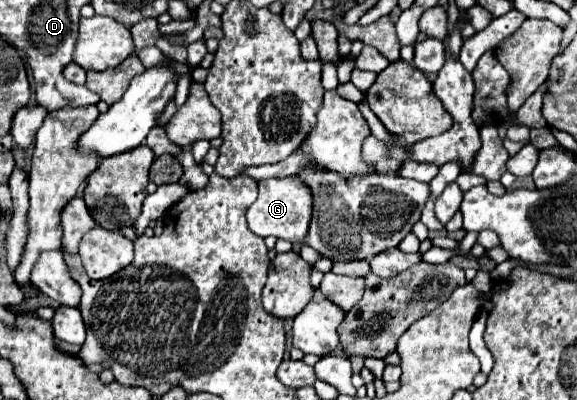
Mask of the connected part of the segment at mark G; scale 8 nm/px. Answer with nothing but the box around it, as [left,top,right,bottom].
[247,177,313,245]

